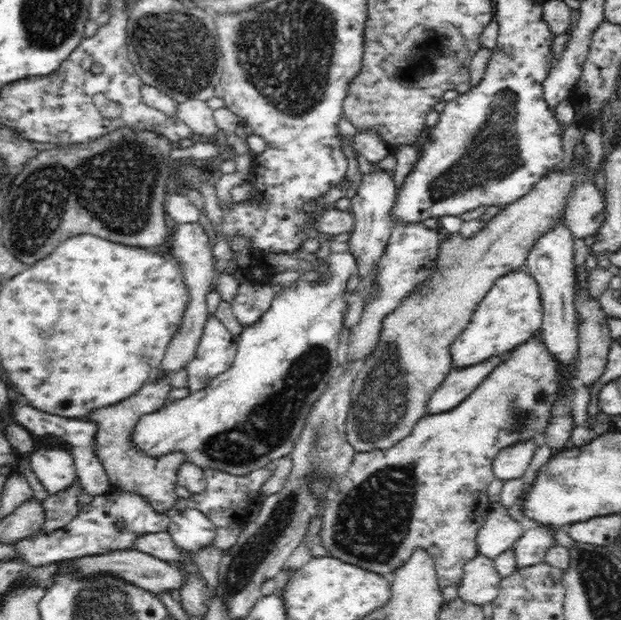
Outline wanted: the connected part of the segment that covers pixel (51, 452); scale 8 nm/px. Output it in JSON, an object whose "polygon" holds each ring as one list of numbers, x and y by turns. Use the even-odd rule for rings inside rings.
{"polygon":[[41,445,30,454,30,466,48,495,70,488,76,481,76,469,68,446]]}

